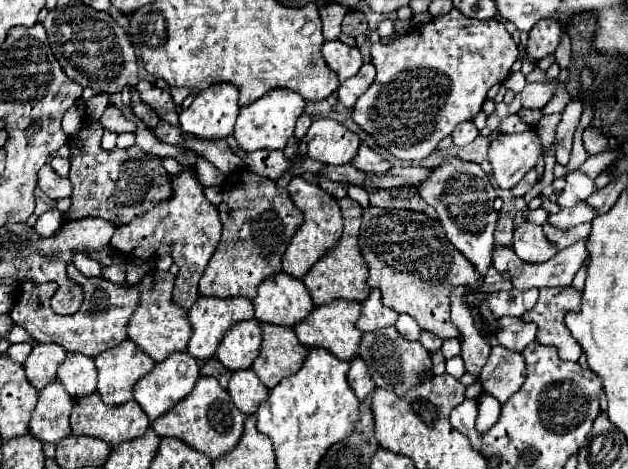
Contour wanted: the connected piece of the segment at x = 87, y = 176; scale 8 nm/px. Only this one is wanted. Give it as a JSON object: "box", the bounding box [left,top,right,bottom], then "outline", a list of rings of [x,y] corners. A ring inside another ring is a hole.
{"box":[64,123,172,227],"outline":[[[84,123],[82,131],[68,139],[70,147],[70,181],[74,185],[72,207],[64,219],[100,217],[118,227],[130,223],[134,217],[144,215],[160,201],[172,197],[172,175],[162,167],[162,157],[144,153],[138,145],[128,149],[114,147],[106,151],[100,147],[102,127],[98,123]]]}

